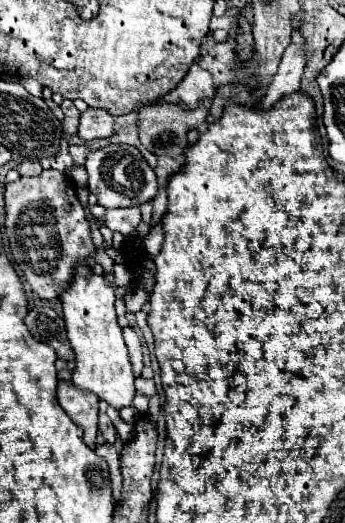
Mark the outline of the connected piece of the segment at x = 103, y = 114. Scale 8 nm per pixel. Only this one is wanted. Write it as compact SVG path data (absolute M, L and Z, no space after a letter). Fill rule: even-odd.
M86 109L80 115L78 135L82 139L110 137L114 133L114 117L104 109Z

